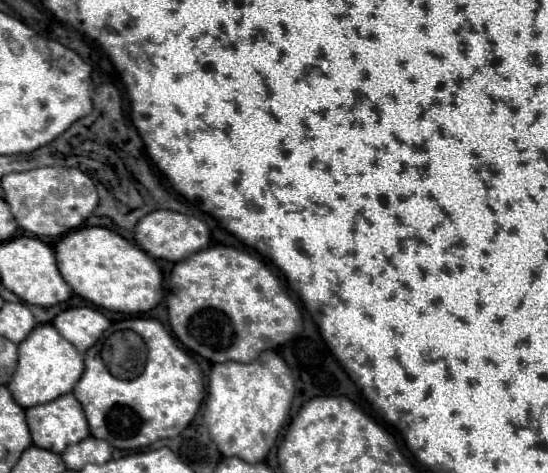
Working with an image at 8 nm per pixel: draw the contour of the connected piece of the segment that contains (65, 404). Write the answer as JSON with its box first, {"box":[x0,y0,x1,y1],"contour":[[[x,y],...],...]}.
{"box":[25,394,89,454],"contour":[[[73,394],[27,408],[25,414],[33,444],[39,448],[63,454],[69,444],[77,444],[89,436],[83,408]]]}

